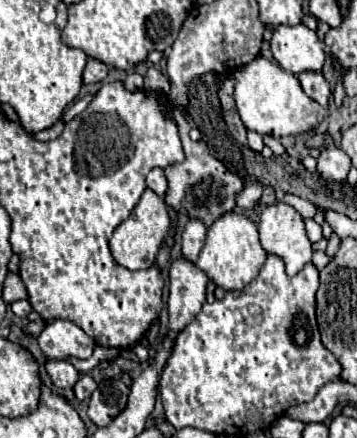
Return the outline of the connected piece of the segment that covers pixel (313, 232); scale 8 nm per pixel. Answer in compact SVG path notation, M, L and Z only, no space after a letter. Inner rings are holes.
M308 218L304 224L306 224L306 236L310 238L310 242L322 240L322 228L320 228L320 224L316 224L312 218Z

